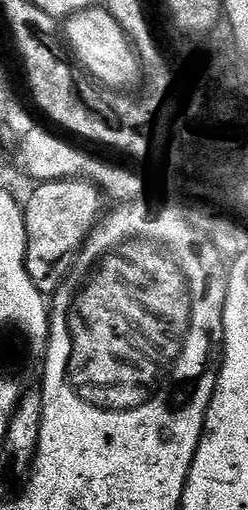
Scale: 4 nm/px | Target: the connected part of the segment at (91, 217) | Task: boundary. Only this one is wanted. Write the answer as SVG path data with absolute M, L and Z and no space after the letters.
M85 178L48 181L39 183L35 188L35 192L30 196L30 201L25 201L24 204L26 213L26 269L31 282L38 288L45 289L46 283L54 284L54 286L61 285L64 279L62 263L66 259L69 261L85 244L91 228L103 215L102 202L104 202L104 196L93 181Z

